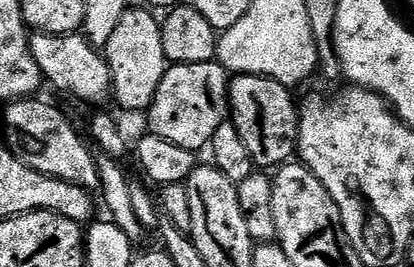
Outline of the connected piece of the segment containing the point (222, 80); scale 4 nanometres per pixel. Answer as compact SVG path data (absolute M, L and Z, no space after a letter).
M213 60L194 64L174 64L166 67L163 82L159 82L159 90L155 90L155 98L147 109L148 131L167 142L175 142L175 146L183 146L194 154L200 153L200 148L201 151L208 149L211 134L215 134L215 130L219 130L219 126L226 123L229 114L230 79L230 73L225 71L225 67Z

